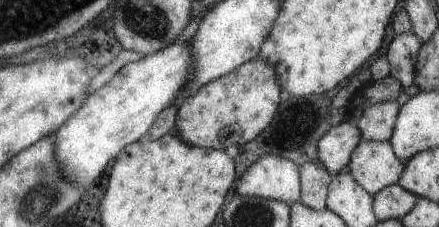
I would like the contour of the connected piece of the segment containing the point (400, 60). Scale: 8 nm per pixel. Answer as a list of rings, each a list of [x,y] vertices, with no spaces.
[[[411,31],[395,35],[389,43],[386,58],[389,64],[389,76],[396,79],[402,87],[413,83],[413,69],[416,69],[418,59],[417,49],[419,38]]]

